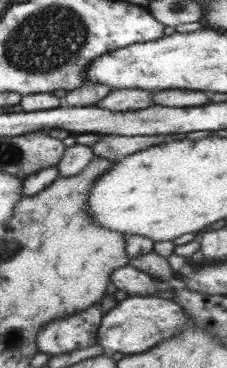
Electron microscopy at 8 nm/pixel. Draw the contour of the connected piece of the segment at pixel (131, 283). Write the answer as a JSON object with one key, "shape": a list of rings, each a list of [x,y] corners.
{"shape":[[[130,264],[116,269],[111,275],[111,282],[118,290],[126,292],[129,296],[151,296],[159,291],[174,290],[178,285],[168,281],[157,281],[155,277]]]}

